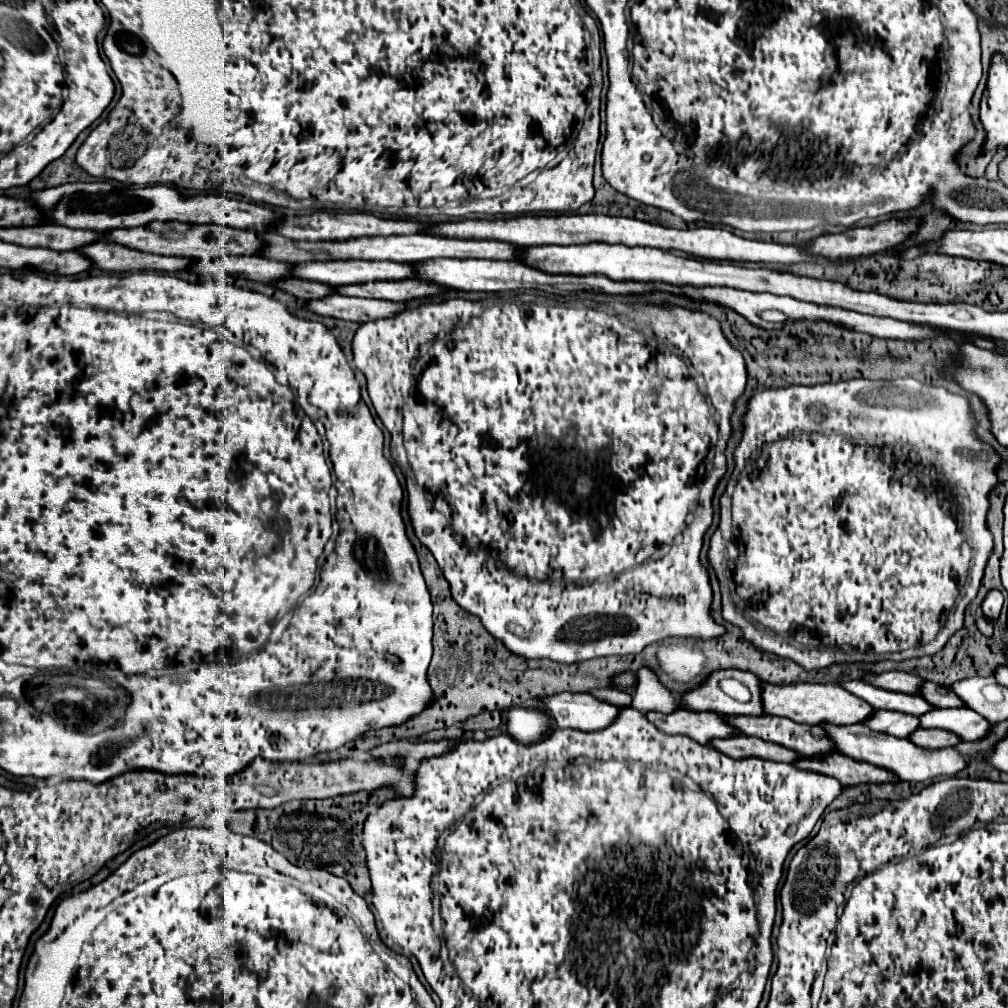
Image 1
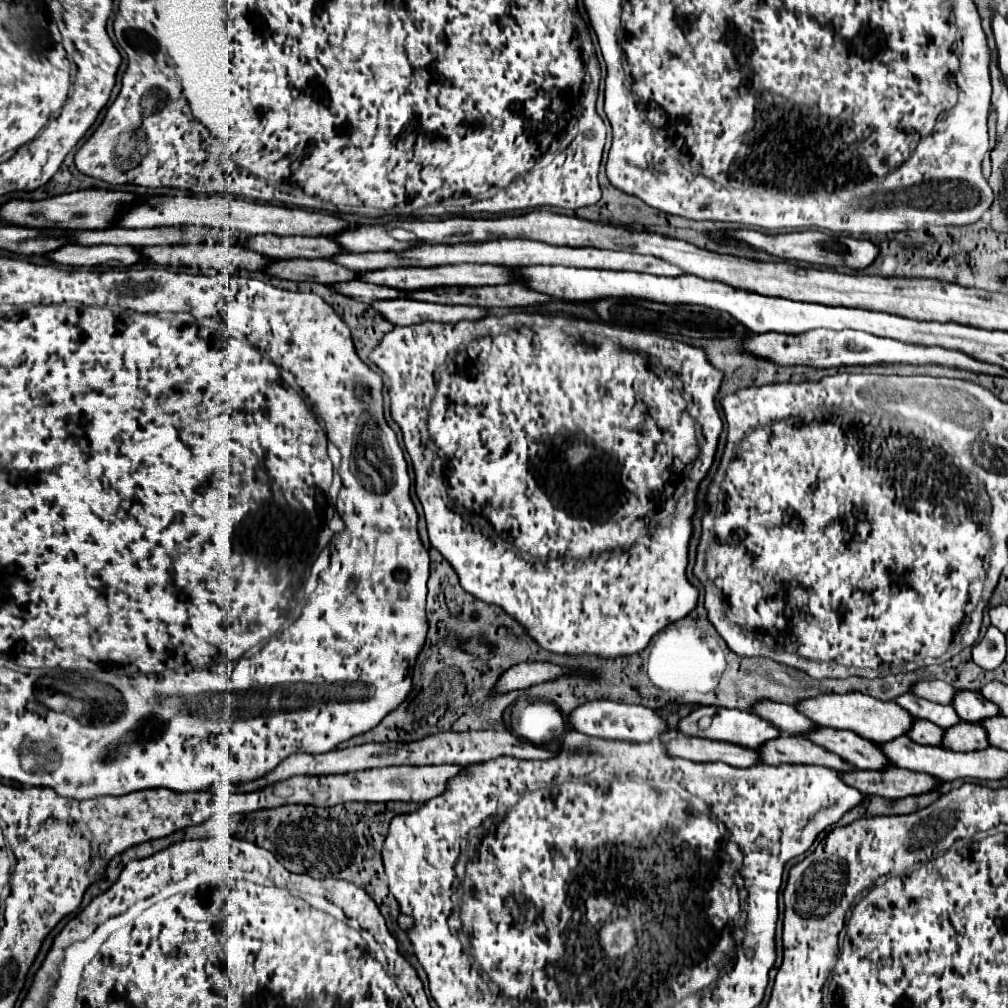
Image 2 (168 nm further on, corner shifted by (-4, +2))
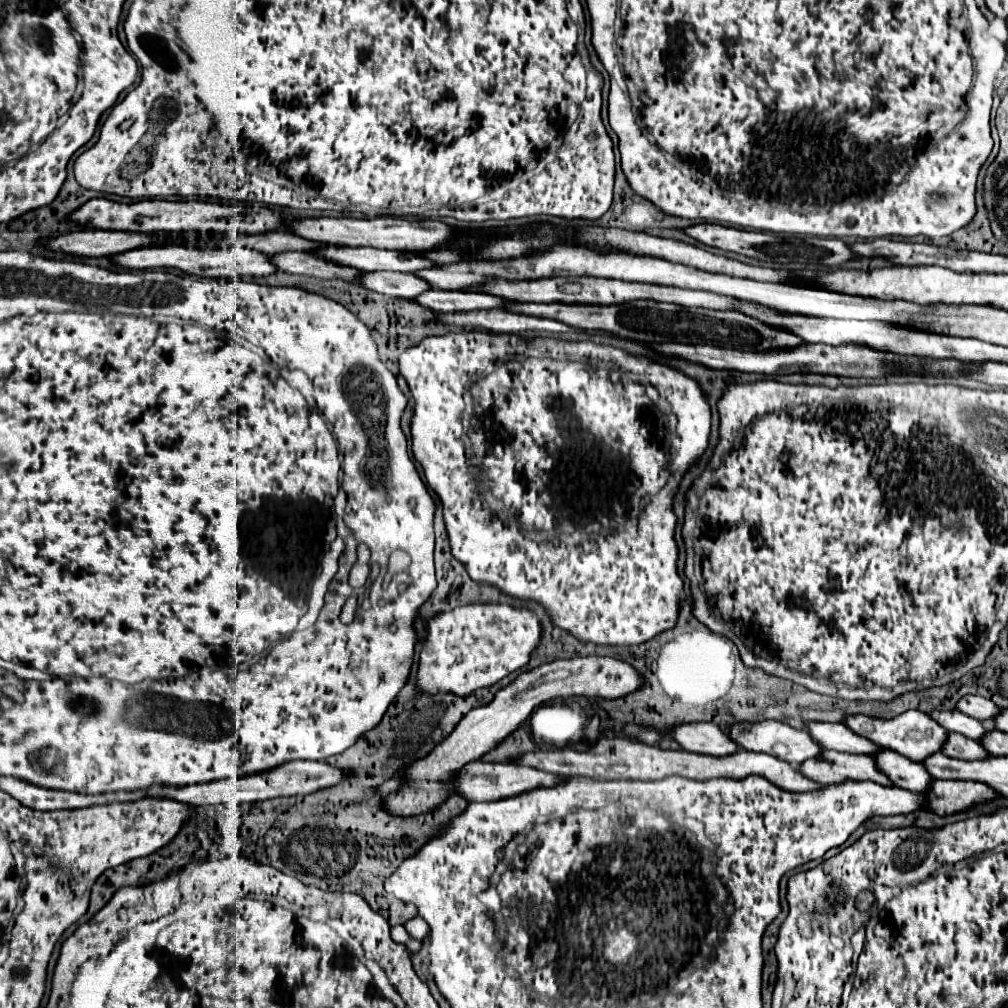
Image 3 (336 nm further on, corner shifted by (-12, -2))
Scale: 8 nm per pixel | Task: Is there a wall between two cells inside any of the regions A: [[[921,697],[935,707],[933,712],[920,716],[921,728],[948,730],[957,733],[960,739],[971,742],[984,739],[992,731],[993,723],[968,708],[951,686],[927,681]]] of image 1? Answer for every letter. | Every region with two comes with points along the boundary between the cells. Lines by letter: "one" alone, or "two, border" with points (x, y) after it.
A: two, border (966, 706), (950, 708), (935, 708)

